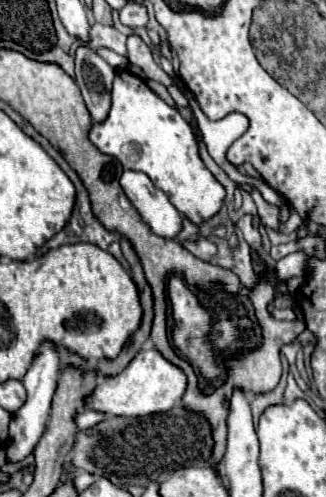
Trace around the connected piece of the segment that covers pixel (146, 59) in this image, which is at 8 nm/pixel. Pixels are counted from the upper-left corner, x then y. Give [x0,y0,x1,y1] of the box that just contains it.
[128,35,170,87]

